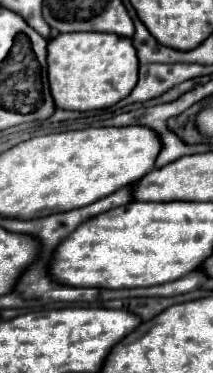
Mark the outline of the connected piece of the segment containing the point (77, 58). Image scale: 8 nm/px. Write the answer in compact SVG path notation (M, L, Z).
M103 32L59 34L47 44L47 78L55 108L61 110L99 110L109 108L129 96L137 84L139 62L131 38Z

